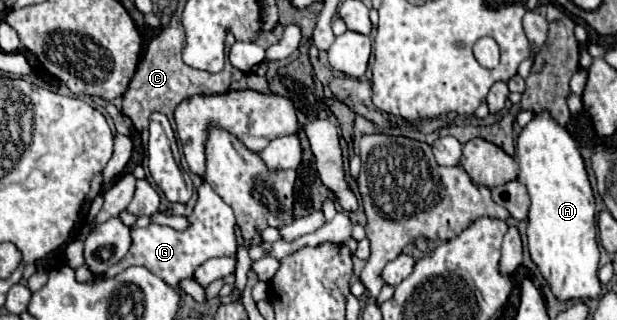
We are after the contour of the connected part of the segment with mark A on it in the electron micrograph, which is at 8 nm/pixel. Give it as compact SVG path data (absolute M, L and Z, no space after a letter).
M547 112L533 116L517 140L517 180L527 186L531 206L527 218L529 254L559 302L601 296L597 276L599 244L595 224L595 198L583 158L571 134L559 128Z

